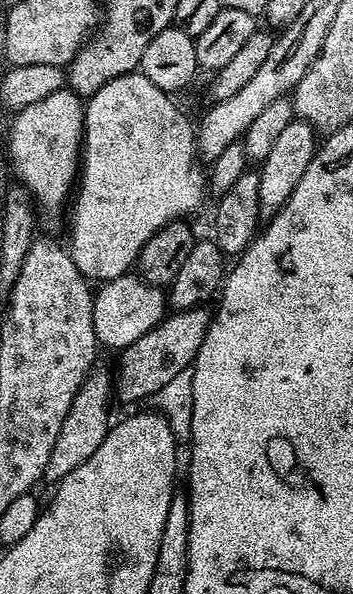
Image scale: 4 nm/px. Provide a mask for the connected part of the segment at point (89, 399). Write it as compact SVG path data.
M94 369L83 381L79 393L75 393L75 401L71 401L71 409L67 409L67 417L63 417L63 429L59 429L59 437L51 449L51 457L47 457L44 478L60 481L71 473L71 469L79 469L99 445L103 445L103 437L107 437L111 426L109 419L109 402L115 399L115 379L100 369Z

